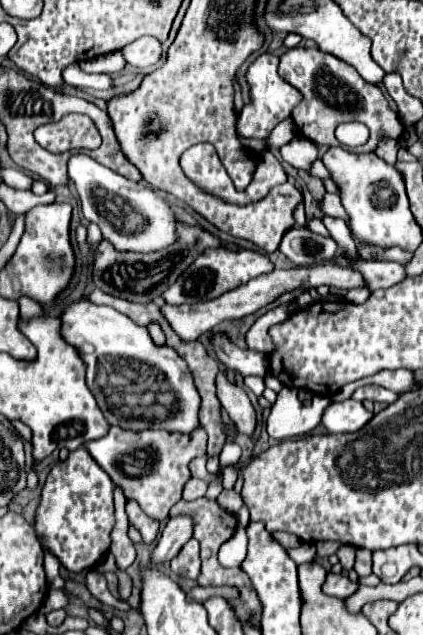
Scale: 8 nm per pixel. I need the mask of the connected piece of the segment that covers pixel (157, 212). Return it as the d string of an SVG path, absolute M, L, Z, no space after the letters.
M74 154L70 158L68 174L80 194L84 218L100 226L102 238L110 242L114 250L150 254L176 244L178 218L170 204L160 198L152 188L140 182L126 180L124 176L108 170L106 166L100 166L86 154Z

